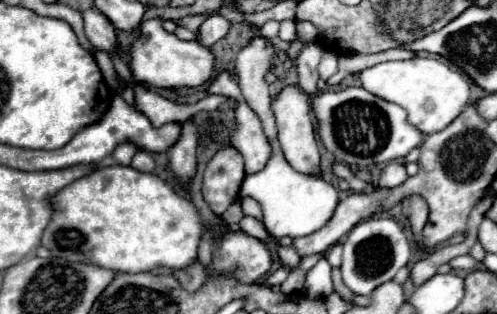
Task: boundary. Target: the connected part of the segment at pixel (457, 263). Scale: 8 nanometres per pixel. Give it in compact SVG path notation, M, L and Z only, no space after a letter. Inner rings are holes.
M462 255L462 257L456 257L450 265L452 265L456 271L458 271L458 269L462 269L462 271L474 271L474 269L480 265L480 261L476 261L472 255Z

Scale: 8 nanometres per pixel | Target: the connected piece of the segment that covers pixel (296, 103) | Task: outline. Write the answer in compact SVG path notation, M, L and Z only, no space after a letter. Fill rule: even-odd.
M286 85L272 99L272 113L276 117L278 143L282 147L286 161L300 173L316 175L320 171L320 153L318 153L318 147L316 147L316 137L314 137L314 121L312 121L314 113L312 113L310 97L298 85Z

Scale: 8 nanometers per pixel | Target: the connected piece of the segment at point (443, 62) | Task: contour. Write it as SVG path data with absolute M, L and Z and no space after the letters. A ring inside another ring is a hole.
M423 52L406 61L378 63L364 69L360 79L366 91L404 107L408 111L408 119L412 119L412 123L416 123L416 127L420 127L424 133L442 131L464 111L470 97L470 79L466 73L443 57L435 59Z

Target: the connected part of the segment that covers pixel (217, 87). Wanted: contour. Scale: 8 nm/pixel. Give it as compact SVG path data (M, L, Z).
M226 71L217 72L209 84L207 95L224 95L232 97L232 99L236 99L236 101L242 99L238 83L232 81L232 79L230 79L230 73L226 73Z

